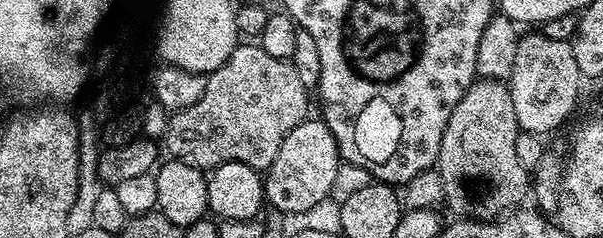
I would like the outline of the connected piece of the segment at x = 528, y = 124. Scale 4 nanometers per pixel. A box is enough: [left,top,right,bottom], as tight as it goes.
[508,33,582,136]

